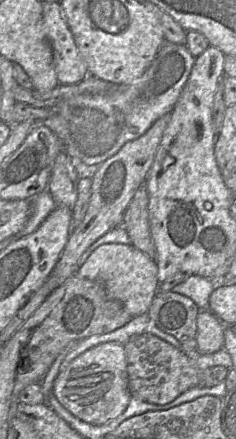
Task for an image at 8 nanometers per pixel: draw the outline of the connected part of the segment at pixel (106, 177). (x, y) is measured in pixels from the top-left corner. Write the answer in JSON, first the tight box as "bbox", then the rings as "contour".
{"bbox":[51,113,170,287],"contour":[[[170,113],[160,117],[143,135],[126,142],[117,153],[93,168],[91,196],[86,214],[79,224],[72,227],[67,243],[51,271],[53,277],[58,279],[58,287],[76,273],[79,258],[92,243],[112,228],[122,225],[126,208],[138,187],[145,183],[169,119]]]}

